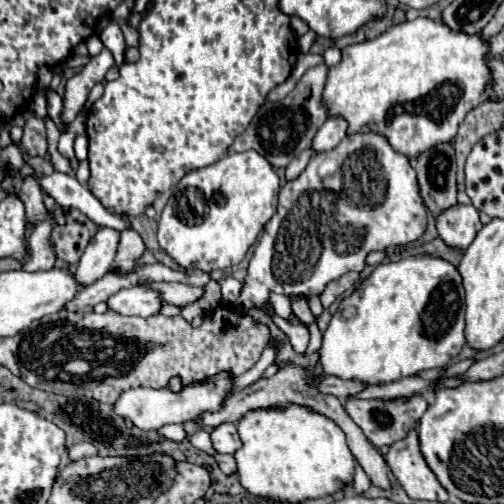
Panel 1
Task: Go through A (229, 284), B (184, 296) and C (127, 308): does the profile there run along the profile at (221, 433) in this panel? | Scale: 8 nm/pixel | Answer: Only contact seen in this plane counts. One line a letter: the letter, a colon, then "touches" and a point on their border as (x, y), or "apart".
A: apart
B: apart
C: apart

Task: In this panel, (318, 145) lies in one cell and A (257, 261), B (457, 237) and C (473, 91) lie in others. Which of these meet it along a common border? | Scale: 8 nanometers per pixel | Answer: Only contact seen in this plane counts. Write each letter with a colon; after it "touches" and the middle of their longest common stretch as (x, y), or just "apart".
A: touches (331, 148)
B: apart
C: touches (343, 119)

